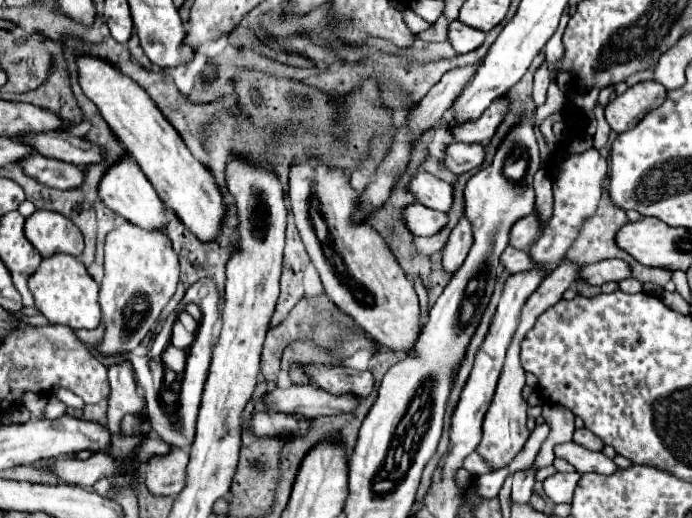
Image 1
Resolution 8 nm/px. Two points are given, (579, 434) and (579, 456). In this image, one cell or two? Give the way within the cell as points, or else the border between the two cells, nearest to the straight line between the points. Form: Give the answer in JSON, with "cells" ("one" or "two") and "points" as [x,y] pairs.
{"cells":"two","points":[[573,440],[574,443],[582,445],[582,447],[586,447],[586,449],[590,449],[590,451],[601,452]]}

